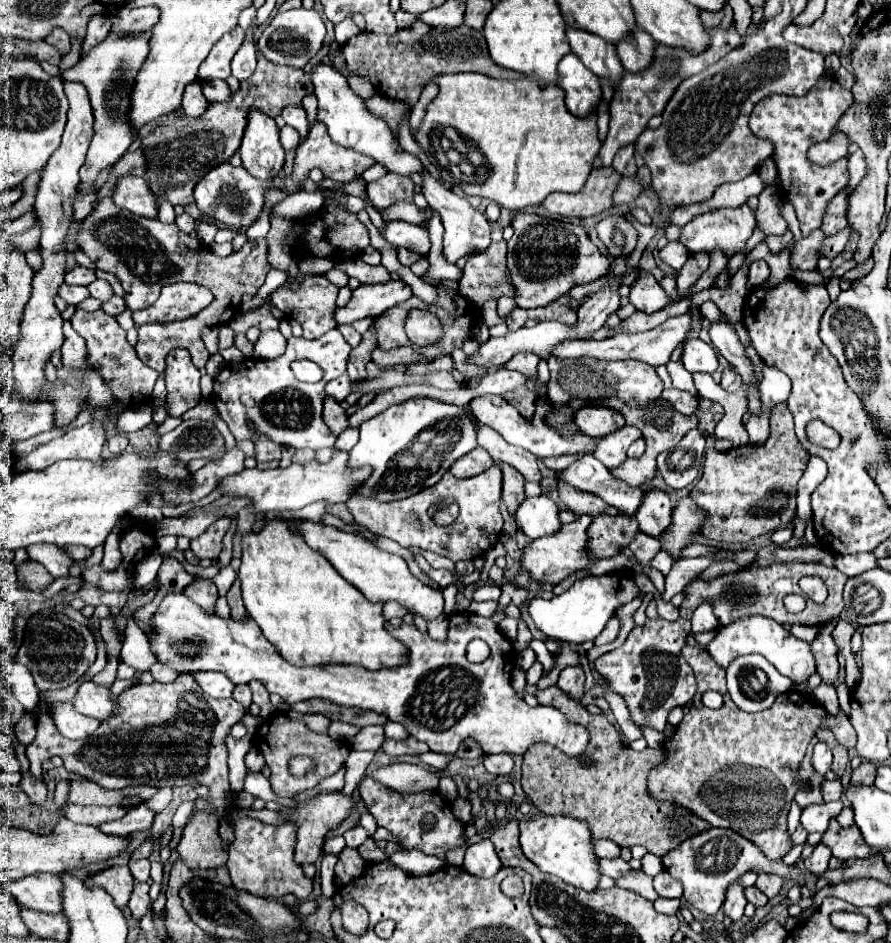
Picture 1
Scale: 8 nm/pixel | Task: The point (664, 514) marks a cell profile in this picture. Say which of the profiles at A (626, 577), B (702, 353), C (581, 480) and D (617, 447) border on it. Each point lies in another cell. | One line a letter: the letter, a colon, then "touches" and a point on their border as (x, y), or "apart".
A: apart
B: apart
C: touches (641, 501)
D: apart

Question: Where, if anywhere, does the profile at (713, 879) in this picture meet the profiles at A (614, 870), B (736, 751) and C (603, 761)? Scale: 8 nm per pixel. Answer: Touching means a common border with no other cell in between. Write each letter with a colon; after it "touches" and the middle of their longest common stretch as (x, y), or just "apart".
A: apart
B: touches (748, 839)
C: touches (686, 839)

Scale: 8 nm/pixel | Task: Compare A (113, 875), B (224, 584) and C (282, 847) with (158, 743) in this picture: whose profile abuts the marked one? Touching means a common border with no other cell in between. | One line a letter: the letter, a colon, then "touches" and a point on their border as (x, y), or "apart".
A: apart
B: apart
C: touches (227, 854)

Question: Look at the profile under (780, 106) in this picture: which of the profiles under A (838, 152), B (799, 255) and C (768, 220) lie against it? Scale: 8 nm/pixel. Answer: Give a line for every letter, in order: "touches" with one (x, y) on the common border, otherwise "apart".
A: touches (819, 164)
B: touches (810, 232)
C: touches (777, 195)

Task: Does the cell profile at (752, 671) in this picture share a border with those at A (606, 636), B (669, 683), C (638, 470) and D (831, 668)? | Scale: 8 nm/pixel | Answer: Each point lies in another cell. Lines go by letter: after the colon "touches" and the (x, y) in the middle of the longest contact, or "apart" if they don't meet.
A: apart
B: apart
C: apart
D: apart

